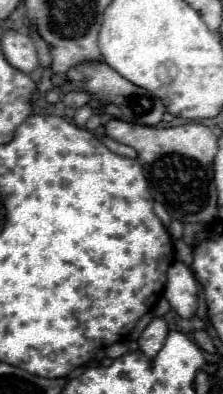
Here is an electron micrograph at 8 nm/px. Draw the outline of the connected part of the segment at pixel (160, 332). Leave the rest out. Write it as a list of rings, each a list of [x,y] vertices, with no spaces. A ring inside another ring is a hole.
[[[154,318],[148,328],[140,334],[138,338],[138,346],[140,350],[148,356],[148,358],[154,358],[156,352],[162,348],[164,340],[166,340],[166,334],[168,334],[168,326],[164,322],[164,318]]]

